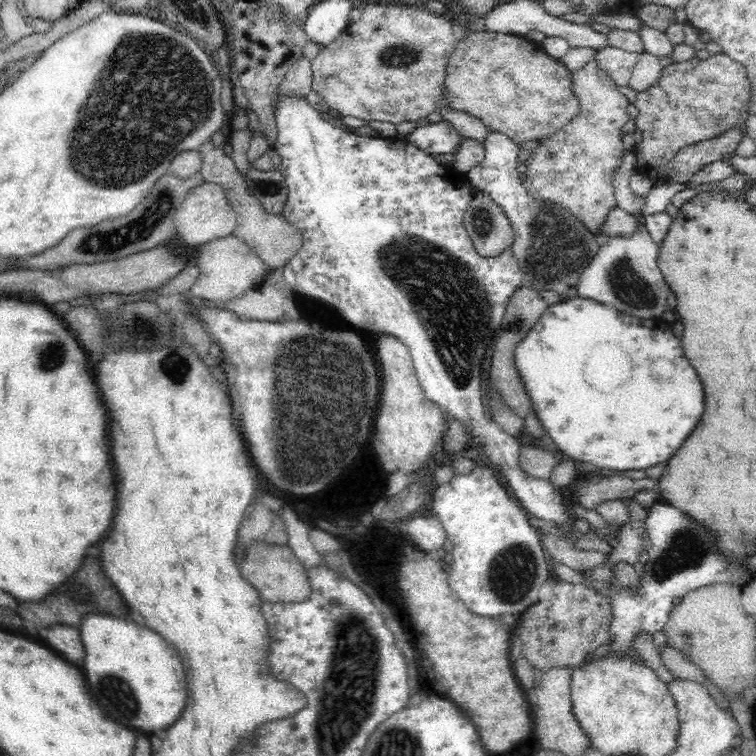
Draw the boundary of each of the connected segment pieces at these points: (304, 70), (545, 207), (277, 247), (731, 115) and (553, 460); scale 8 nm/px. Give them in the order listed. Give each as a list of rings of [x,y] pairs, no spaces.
[[[302,55],[302,58],[292,65],[292,68],[288,70],[285,78],[282,80],[279,88],[274,92],[272,98],[272,105],[275,98],[282,93],[288,93],[288,95],[300,95],[300,97],[306,98],[306,95],[310,90],[313,90],[313,72],[311,60]]]
[[[488,132],[484,148],[484,162],[472,168],[467,178],[473,190],[488,193],[510,219],[514,231],[511,247],[518,258],[525,283],[539,291],[555,290],[567,293],[572,298],[579,276],[598,252],[596,234],[562,205],[528,195],[523,174],[518,170],[519,147],[510,142],[507,136]]]
[[[211,140],[204,146],[200,146],[198,152],[202,159],[200,168],[202,182],[221,185],[230,199],[233,212],[237,217],[233,235],[257,252],[257,255],[266,263],[269,272],[282,268],[303,244],[300,230],[286,221],[282,215],[271,215],[265,211],[261,202],[248,190],[246,180],[236,170],[231,157],[224,155],[222,149],[214,149]]]
[[[723,52],[712,55],[707,60],[695,57],[688,62],[664,66],[656,84],[637,94],[633,104],[638,111],[634,126],[636,130],[640,130],[640,138],[642,138],[634,148],[636,172],[642,173],[653,183],[664,181],[667,176],[668,163],[685,146],[718,138],[734,128],[744,129],[748,120],[751,94],[752,85],[745,66],[732,60]]]
[[[521,446],[522,450],[517,458],[518,468],[530,478],[536,480],[550,480],[558,459],[537,446]]]

